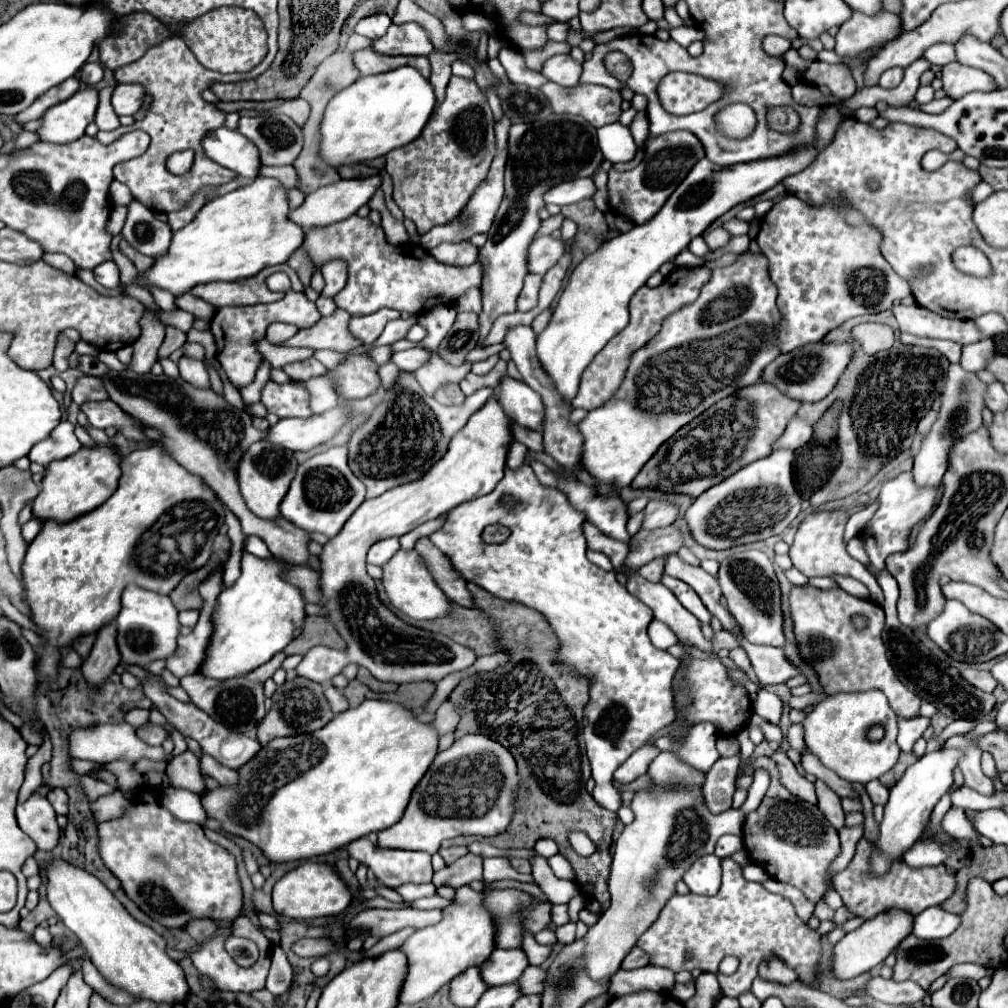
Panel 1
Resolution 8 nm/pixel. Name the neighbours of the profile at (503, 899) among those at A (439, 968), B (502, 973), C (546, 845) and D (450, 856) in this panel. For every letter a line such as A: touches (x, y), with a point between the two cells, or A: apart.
A: touches (490, 917)
B: touches (508, 948)
C: apart
D: apart

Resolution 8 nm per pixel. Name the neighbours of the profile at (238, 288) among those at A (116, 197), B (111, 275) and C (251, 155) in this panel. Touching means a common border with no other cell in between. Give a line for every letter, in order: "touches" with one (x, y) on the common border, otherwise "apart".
A: apart
B: apart
C: apart

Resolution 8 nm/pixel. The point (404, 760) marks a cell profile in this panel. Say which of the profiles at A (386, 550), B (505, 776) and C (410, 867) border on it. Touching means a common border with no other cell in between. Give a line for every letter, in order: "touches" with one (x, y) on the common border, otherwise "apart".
A: apart
B: touches (410, 795)
C: touches (354, 840)

